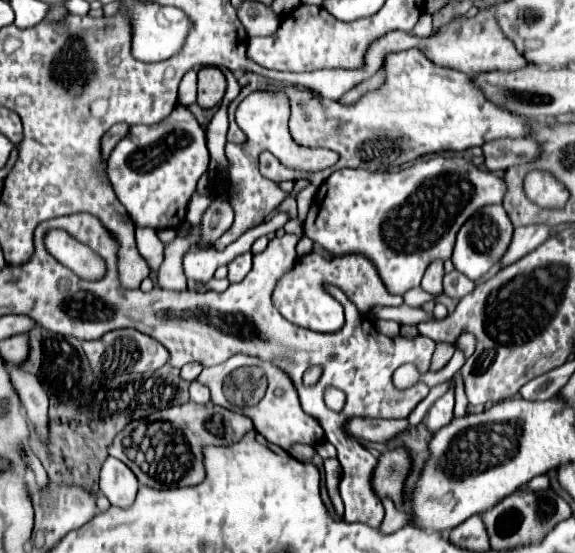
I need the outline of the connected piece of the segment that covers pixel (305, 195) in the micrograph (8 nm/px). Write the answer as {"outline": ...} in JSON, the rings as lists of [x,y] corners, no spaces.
{"outline":[[[308,184],[304,190],[298,192],[296,196],[296,202],[298,202],[298,218],[304,222],[306,216],[308,216],[308,210],[310,210],[310,204],[314,200],[314,194],[316,194],[316,186],[314,184]]]}

